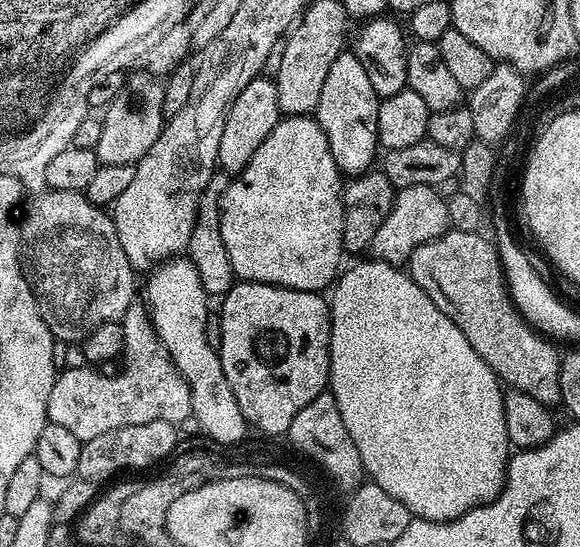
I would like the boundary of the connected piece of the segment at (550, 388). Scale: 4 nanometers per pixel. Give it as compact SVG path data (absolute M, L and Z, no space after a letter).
M449 229L434 241L418 245L418 249L414 249L407 261L406 270L414 282L428 294L430 301L434 301L434 305L438 305L438 309L442 309L442 313L446 313L446 317L450 317L450 321L454 321L454 325L458 325L458 329L466 333L466 341L470 341L474 353L478 353L478 357L482 357L482 361L490 365L501 384L514 391L530 393L530 397L542 401L548 408L555 408L562 397L561 352L556 352L557 344L528 323L522 312L516 308L505 283L503 266L495 242L491 238L483 239L482 236L483 234L474 231Z

